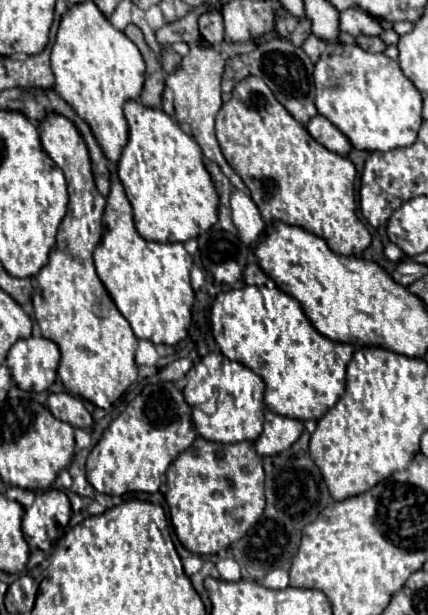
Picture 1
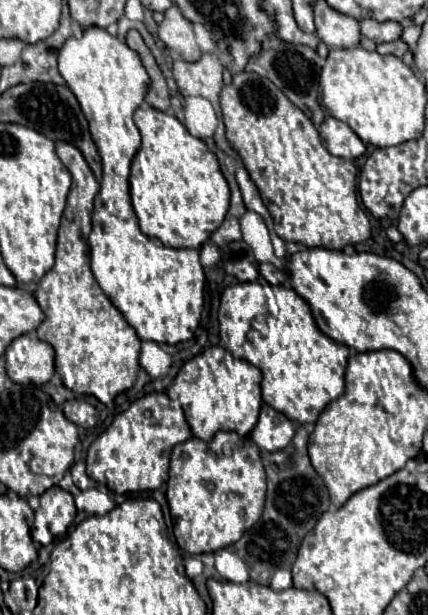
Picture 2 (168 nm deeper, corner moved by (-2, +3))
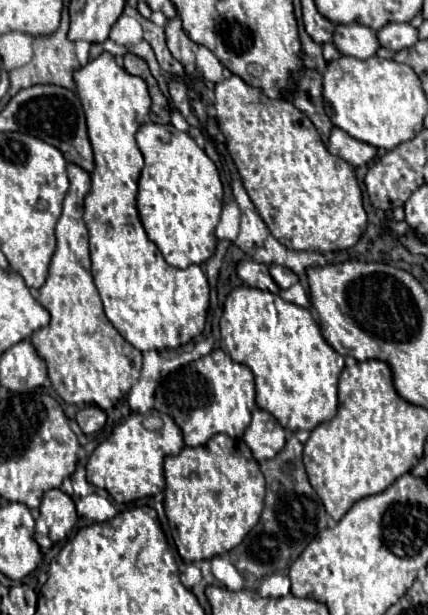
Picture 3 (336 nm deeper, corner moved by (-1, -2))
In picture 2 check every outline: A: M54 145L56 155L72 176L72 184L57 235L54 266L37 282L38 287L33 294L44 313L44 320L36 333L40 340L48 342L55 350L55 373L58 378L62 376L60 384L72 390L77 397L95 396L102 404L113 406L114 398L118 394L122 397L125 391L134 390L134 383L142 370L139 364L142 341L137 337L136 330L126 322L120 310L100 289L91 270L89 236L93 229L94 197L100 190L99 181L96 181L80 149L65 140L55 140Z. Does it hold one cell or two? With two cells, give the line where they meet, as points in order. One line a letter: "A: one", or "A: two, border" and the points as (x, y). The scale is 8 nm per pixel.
A: one

